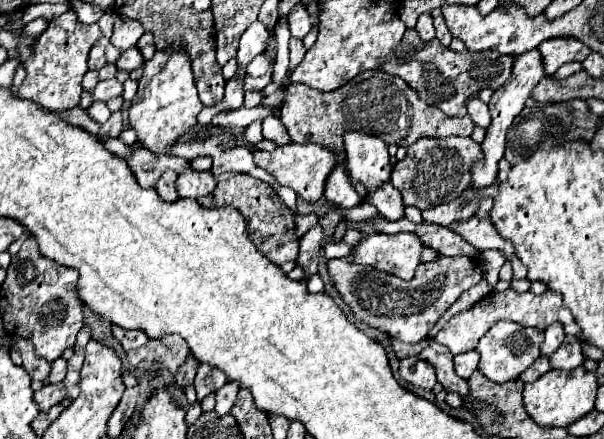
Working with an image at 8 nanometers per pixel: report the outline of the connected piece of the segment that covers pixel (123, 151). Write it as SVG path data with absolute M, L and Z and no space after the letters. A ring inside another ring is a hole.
M105 140L103 142L105 144L105 148L109 150L109 152L113 152L115 156L119 156L119 158L123 158L123 160L127 160L127 158L131 158L131 148L127 146L127 144L123 144L121 140Z

